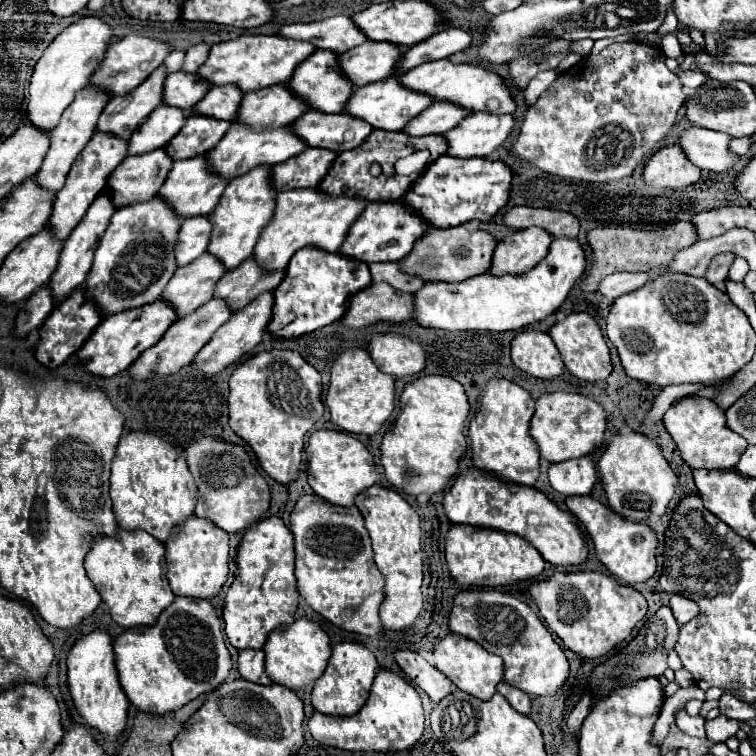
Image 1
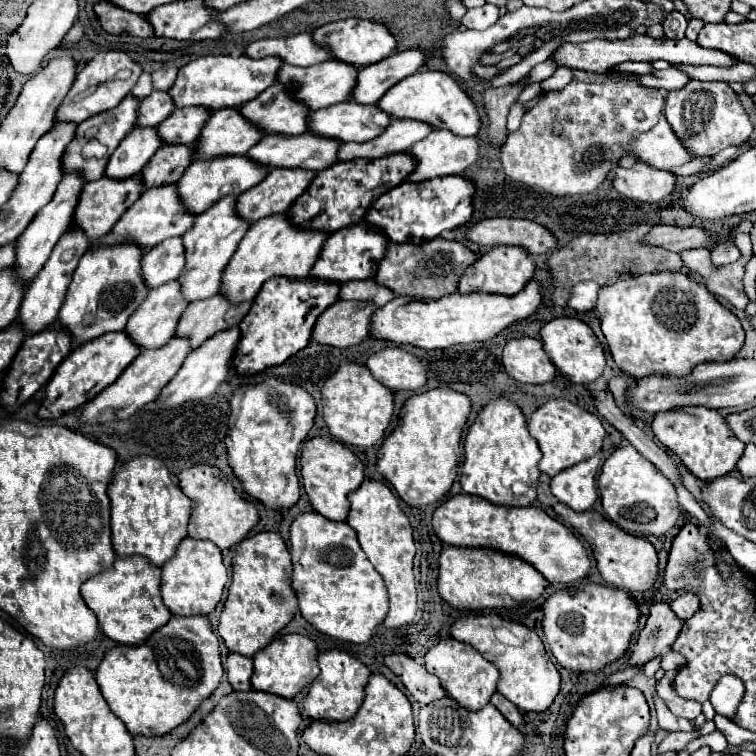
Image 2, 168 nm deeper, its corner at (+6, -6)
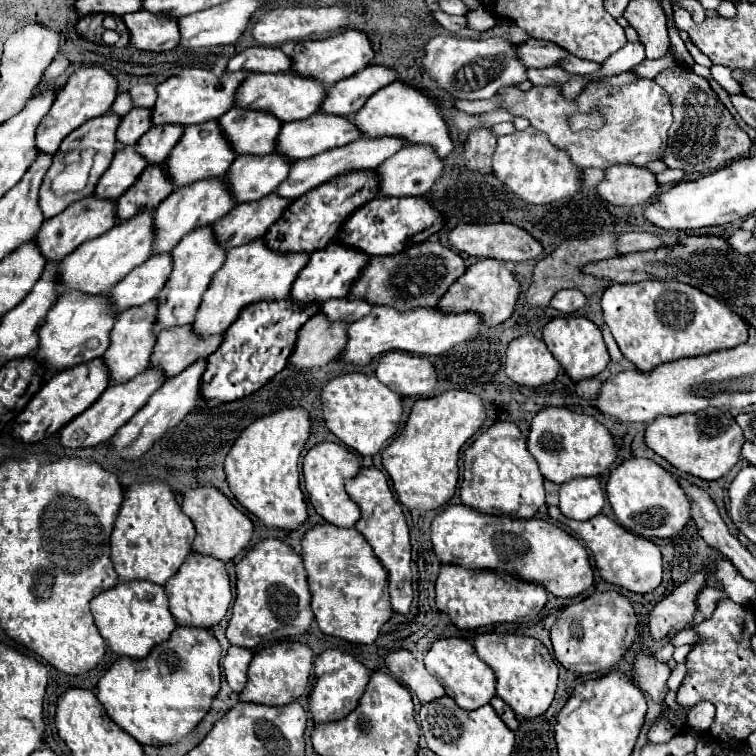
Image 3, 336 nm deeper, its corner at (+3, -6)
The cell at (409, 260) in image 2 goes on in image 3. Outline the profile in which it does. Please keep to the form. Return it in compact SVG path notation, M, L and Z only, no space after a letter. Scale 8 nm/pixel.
M438 241L416 243L406 247L398 255L370 257L360 277L352 285L348 299L364 299L372 305L388 305L396 311L410 311L414 307L436 307L440 297L448 291L448 287L466 271L462 257L442 247Z

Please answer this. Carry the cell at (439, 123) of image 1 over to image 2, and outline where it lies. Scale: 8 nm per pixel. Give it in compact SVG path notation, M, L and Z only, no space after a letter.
M395 119L389 129L385 129L375 141L367 143L343 143L339 149L341 161L351 161L357 157L377 159L389 153L401 153L413 147L417 141L425 139L433 131L431 125L415 119Z

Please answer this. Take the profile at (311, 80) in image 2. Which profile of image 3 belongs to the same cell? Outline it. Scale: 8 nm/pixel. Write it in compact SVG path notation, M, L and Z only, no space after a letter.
M248 73L234 93L234 105L240 109L254 109L274 115L282 123L300 121L314 115L324 99L324 85L318 81L296 77L294 73Z

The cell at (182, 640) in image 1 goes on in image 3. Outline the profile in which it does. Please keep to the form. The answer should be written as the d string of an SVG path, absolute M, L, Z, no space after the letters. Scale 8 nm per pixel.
M176 627L172 637L142 659L134 661L120 657L106 675L98 681L98 701L106 709L108 717L130 737L142 745L172 745L186 737L208 713L212 699L220 691L220 645L208 629L200 627Z

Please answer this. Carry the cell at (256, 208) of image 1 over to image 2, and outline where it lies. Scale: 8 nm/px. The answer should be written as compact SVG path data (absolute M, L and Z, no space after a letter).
M225 195L215 205L211 205L207 211L197 217L197 225L189 229L189 233L183 235L185 241L185 269L179 277L181 281L181 293L185 293L187 301L207 299L221 287L221 275L225 267L229 265L239 241L249 229L249 221L237 215L237 195Z

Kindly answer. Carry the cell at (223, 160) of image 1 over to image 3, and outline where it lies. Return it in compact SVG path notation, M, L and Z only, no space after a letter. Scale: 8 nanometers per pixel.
M224 177L218 179L208 179L208 181L198 181L186 187L176 189L172 195L168 195L158 207L156 207L156 217L154 217L154 243L152 243L152 255L168 253L172 251L180 237L192 233L198 227L206 227L222 219L236 203L232 197L228 197L228 185L224 185Z

